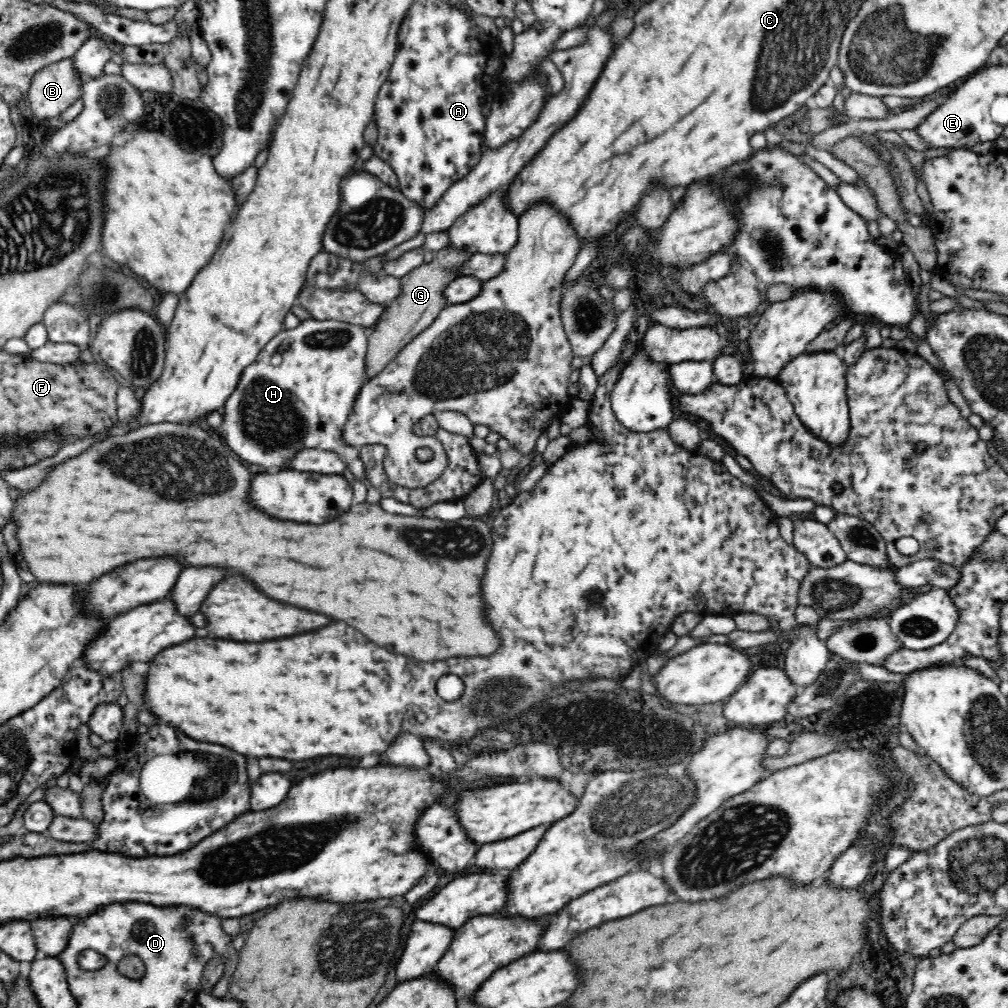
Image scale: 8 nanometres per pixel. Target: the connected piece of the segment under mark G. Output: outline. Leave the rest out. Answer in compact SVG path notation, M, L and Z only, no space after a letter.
M447 245L433 253L428 264L424 263L399 280L400 290L398 296L388 302L386 312L382 314L382 320L376 324L376 328L368 336L368 349L366 354L366 380L378 374L389 362L392 362L400 351L410 342L413 342L418 334L426 330L438 314L449 305L444 290L448 288L456 278L462 277L463 267L470 263L472 251L461 250Z

